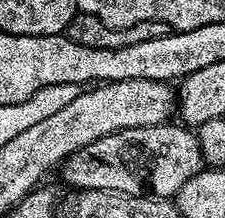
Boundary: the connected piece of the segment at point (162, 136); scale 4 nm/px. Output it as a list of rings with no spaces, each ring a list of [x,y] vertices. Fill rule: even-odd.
[[[168,121],[157,127],[125,129],[93,141],[88,147],[82,147],[63,160],[61,172],[63,171],[64,181],[71,189],[119,191],[123,195],[152,195],[156,199],[170,200],[181,189],[181,185],[189,181],[189,177],[193,177],[205,167],[198,134],[186,126],[174,127],[173,124],[174,122]]]

